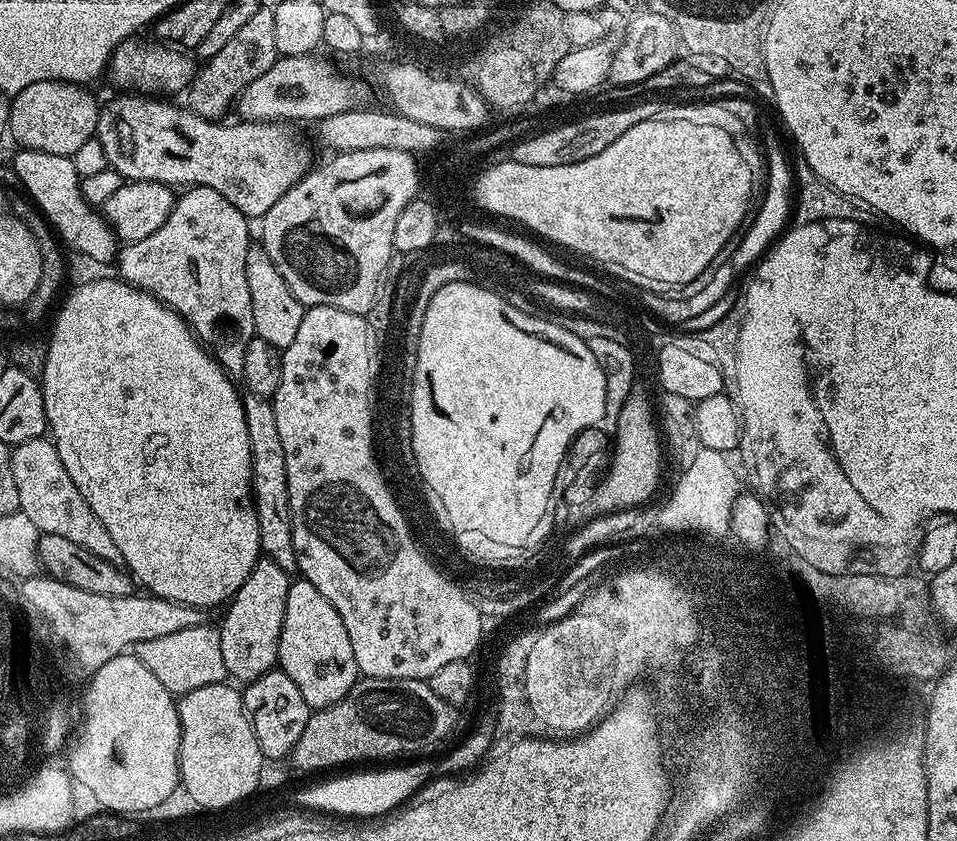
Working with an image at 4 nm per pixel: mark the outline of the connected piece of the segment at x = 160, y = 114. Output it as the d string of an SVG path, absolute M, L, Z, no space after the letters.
M120 94L117 100L106 103L100 109L96 123L95 139L102 142L106 150L108 167L125 181L162 182L169 186L199 186L218 190L230 206L237 208L243 216L263 218L298 181L307 176L313 167L312 152L291 132L291 127L280 122L215 122L203 120L187 106L165 102L160 98L149 98L139 94Z

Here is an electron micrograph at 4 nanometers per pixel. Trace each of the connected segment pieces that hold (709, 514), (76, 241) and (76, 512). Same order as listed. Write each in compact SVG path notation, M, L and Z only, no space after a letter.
M701 448L700 453L698 454L698 458L694 458L694 462L690 462L690 466L686 469L683 469L679 473L680 481L676 484L676 489L673 490L672 493L668 496L668 501L664 504L664 509L659 509L658 517L659 517L659 527L661 529L665 528L666 531L670 532L668 534L687 534L686 532L697 532L697 537L706 538L702 536L725 536L727 537L730 532L730 514L732 513L732 507L734 506L734 502L736 501L736 497L740 495L742 491L742 484L740 485L738 481L736 481L736 472L732 469L732 464L727 455L722 452L715 452L714 450L710 450L709 448Z
M20 148L17 156L10 160L19 187L26 193L28 200L43 213L49 225L54 229L55 235L65 245L69 244L76 252L81 252L88 260L96 264L104 264L107 260L115 261L118 256L118 241L116 233L112 231L111 224L104 219L97 209L91 207L82 198L80 189L81 176L74 170L74 162L71 156L59 156L58 154L46 154L42 150L33 148Z
M51 439L22 442L15 445L11 453L20 511L34 522L38 532L58 534L58 538L67 538L69 542L74 542L74 546L82 546L82 550L90 550L90 554L106 558L106 562L120 564L118 542L114 542L114 538L110 538L110 530L98 522L98 514L86 506L86 498L78 494L78 486L74 486L70 474L66 474L66 466L62 466L62 458L58 458L58 450Z

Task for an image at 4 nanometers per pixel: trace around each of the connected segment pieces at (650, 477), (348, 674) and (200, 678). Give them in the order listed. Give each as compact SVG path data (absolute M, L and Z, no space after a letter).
M653 401L646 404L625 404L614 417L616 432L616 464L612 464L612 476L604 477L604 488L595 492L592 508L599 516L612 512L626 511L647 505L648 499L656 492L660 484L660 456L662 460L662 433L658 427L658 416L654 411Z
M303 578L293 579L288 586L278 668L293 680L313 710L329 708L346 698L358 679L354 646L350 646L350 634L346 634L346 625L338 618L338 610L334 610L334 606L314 590L311 582Z
M203 624L180 630L165 637L152 638L134 646L134 655L174 696L181 696L201 686L221 684L227 679L219 629Z

